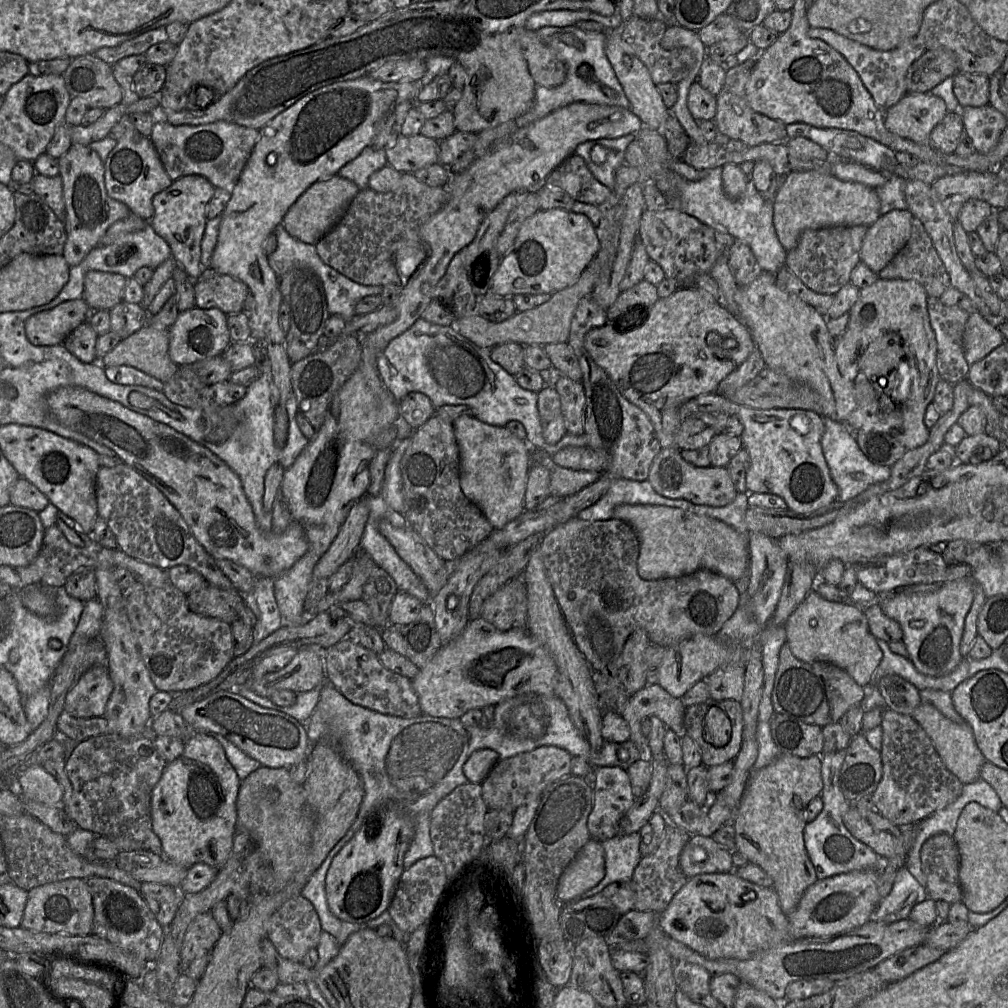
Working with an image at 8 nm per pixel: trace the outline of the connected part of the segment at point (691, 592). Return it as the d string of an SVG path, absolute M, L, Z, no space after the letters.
M572 518L545 532L544 537L540 543L542 560L555 598L560 607L565 622L570 630L573 641L589 664L592 673L614 674L614 663L620 657L627 639L636 630L640 629L645 631L650 642L654 645L668 648L675 646L681 641L697 634L716 635L722 629L723 625L735 613L739 606L741 592L736 587L735 583L723 575L707 569L698 569L693 573L678 577L662 578L657 580L643 580L640 578L637 572L639 550L639 540L634 529L627 522L618 519L609 519L604 521L585 521L577 518Z

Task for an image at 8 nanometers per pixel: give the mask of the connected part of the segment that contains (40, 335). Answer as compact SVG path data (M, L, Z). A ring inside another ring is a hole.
M83 299L68 300L36 313L25 321L25 335L35 346L63 344L79 325L88 321L91 309Z

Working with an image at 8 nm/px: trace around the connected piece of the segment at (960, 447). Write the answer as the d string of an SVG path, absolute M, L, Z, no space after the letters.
M986 433L966 436L954 447L957 463L980 464L992 459L1002 450L1001 443Z

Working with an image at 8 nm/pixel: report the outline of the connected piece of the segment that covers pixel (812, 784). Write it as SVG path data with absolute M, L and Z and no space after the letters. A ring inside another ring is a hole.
M780 754L771 764L753 770L748 779L745 792L736 808L731 822L735 829L736 850L745 856L749 863L761 867L772 879L782 912L788 916L797 907L805 890L817 881L814 866L807 854L804 842L806 825L805 810L809 803L822 792L822 758L819 755L798 757Z

